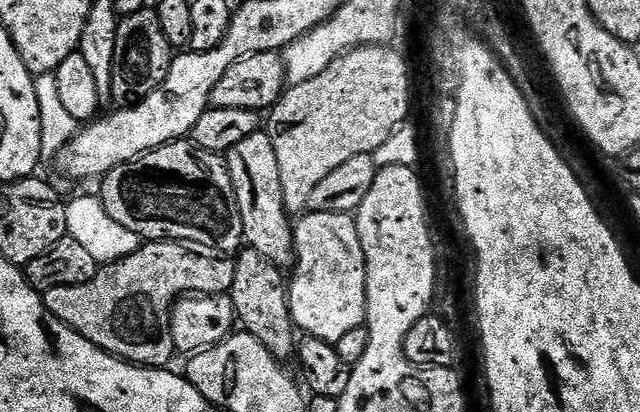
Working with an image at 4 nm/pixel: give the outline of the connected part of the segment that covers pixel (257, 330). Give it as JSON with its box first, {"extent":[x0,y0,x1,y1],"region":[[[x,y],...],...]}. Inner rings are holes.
{"extent":[230,247,297,354],"region":[[[244,247],[234,257],[235,273],[230,295],[233,298],[235,315],[242,331],[257,338],[273,354],[279,351],[297,336],[295,323],[291,321],[291,298],[289,295],[289,280],[280,265],[269,262],[257,250]]]}

